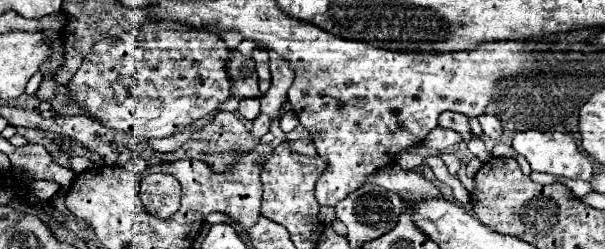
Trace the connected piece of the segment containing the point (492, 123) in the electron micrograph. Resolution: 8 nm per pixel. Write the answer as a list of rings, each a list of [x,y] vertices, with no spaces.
[[[481,114],[481,116],[477,116],[477,118],[479,118],[479,124],[481,124],[481,128],[483,128],[483,134],[487,134],[487,136],[491,136],[491,138],[499,138],[499,136],[503,134],[501,122],[499,122],[495,116],[491,116],[491,114]]]

